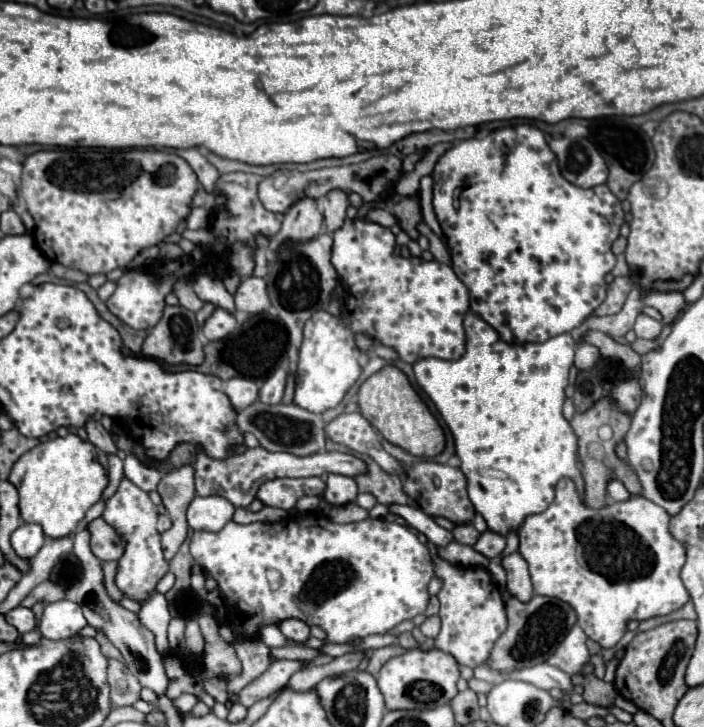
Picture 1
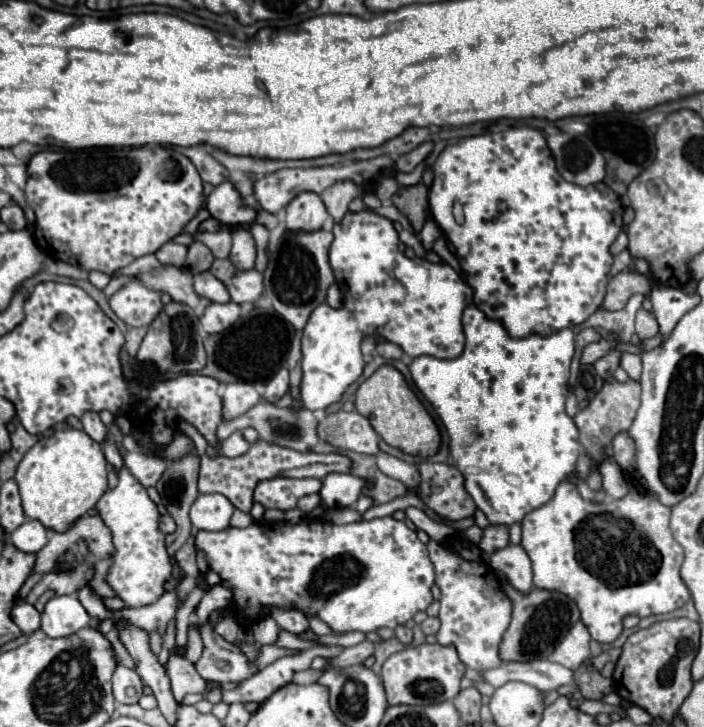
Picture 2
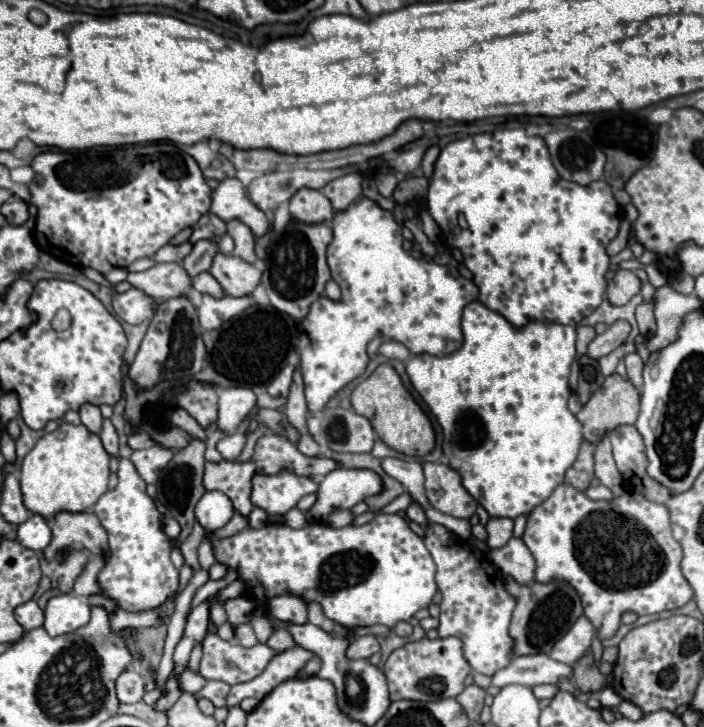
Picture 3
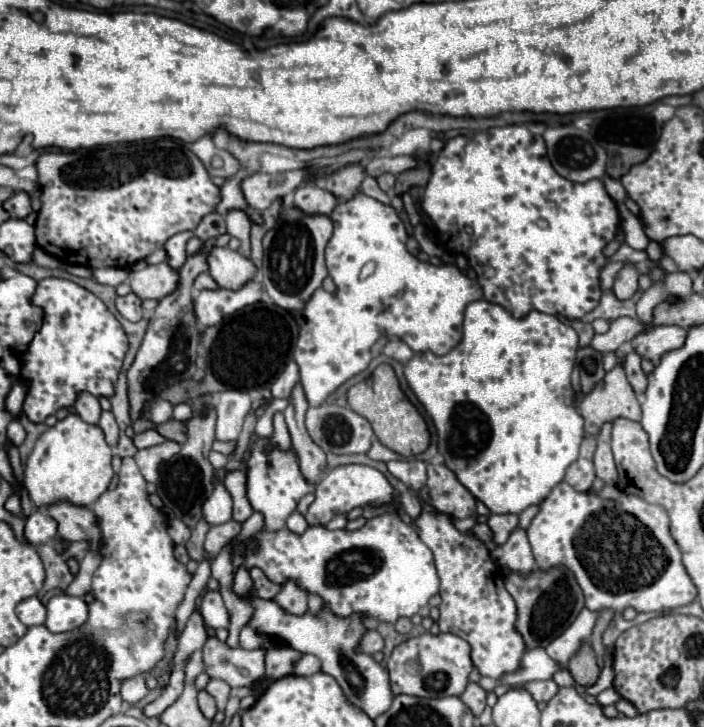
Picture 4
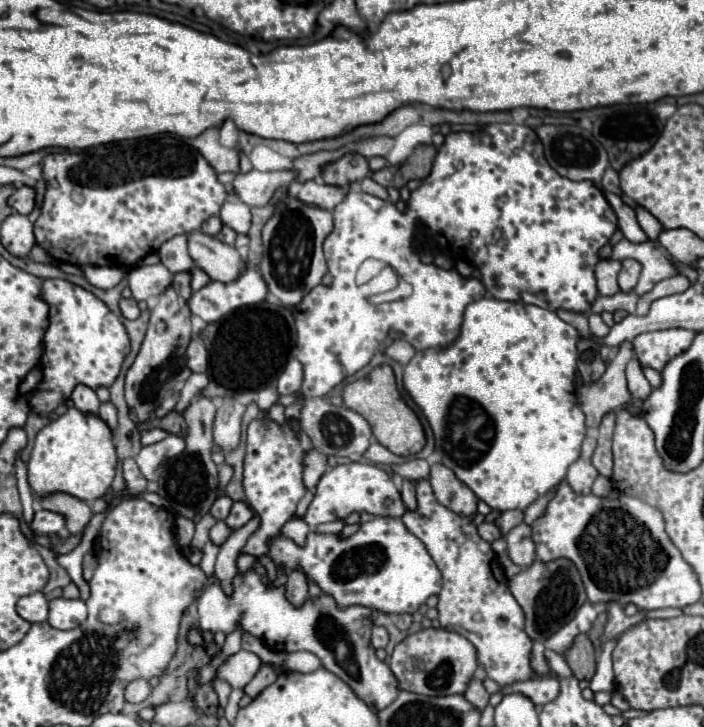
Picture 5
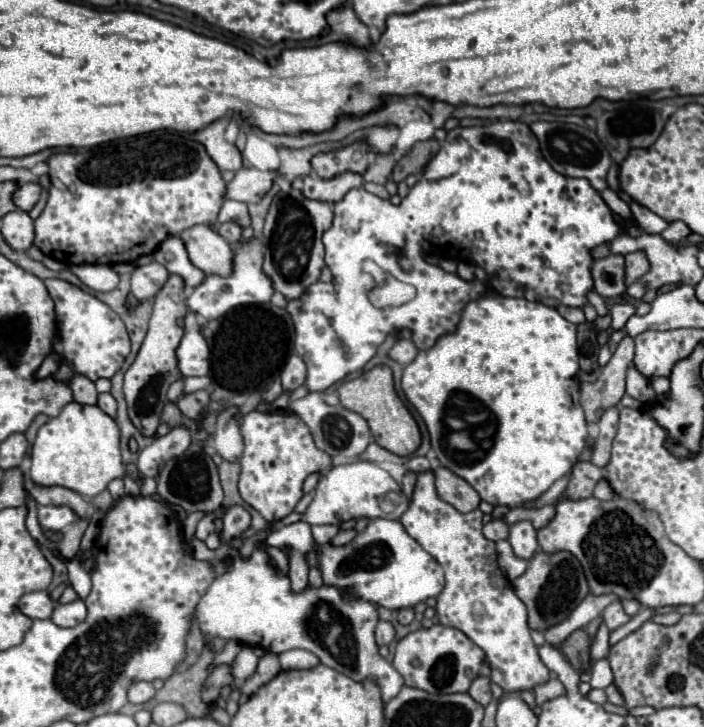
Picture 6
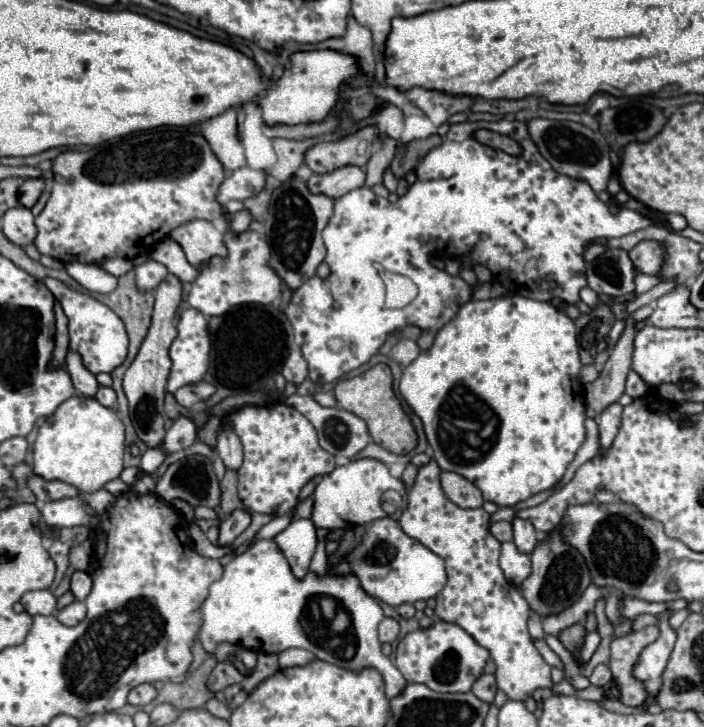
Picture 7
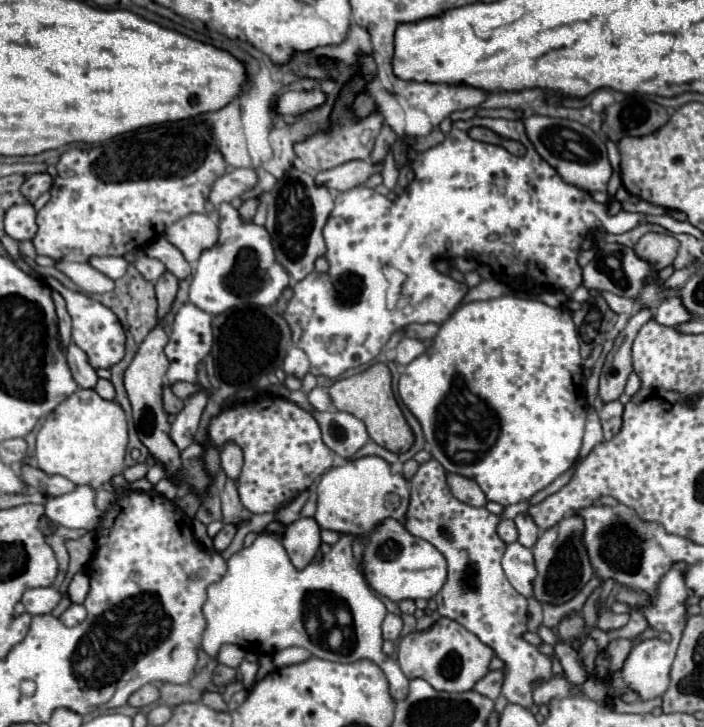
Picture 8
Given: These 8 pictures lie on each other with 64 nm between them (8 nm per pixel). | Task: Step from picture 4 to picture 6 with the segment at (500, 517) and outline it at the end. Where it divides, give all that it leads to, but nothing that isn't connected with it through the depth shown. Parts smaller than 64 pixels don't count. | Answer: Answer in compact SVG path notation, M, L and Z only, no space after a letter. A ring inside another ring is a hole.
M546 504L542 508L512 508L506 514L506 522L514 524L514 522L520 522L520 520L528 520L528 522L532 522L532 526L536 530L540 530L546 524L550 524L550 520L554 518L554 514L556 514L554 504Z

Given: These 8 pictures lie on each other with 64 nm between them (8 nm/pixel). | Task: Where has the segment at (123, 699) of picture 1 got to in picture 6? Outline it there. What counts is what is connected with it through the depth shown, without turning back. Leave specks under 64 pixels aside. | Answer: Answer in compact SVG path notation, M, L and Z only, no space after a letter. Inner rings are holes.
M134 682L128 690L128 700L132 704L144 704L144 702L152 700L154 694L156 694L156 690L154 690L152 682Z

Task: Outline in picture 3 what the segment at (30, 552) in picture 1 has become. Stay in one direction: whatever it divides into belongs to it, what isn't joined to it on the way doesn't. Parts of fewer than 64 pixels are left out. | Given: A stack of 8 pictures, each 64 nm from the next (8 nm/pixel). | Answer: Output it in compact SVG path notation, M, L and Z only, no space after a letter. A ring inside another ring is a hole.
M30 514L30 518L18 528L18 542L30 550L44 550L52 540L52 530L48 520L38 514Z

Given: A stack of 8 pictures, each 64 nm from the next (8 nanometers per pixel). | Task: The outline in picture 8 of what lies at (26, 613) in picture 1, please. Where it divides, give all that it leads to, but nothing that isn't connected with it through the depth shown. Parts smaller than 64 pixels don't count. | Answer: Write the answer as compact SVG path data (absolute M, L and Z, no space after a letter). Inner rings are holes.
M56 586L32 588L32 590L24 592L22 604L26 606L26 612L32 614L32 616L36 616L36 614L50 614L62 598L64 598L64 594Z

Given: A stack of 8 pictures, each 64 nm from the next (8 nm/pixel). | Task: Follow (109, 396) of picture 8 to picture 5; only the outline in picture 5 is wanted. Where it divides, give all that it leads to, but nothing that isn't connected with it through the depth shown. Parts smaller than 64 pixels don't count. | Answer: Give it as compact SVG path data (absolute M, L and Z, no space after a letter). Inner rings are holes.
M102 402L100 404L100 410L98 410L100 418L106 420L110 424L110 428L114 430L116 428L116 406L112 402Z

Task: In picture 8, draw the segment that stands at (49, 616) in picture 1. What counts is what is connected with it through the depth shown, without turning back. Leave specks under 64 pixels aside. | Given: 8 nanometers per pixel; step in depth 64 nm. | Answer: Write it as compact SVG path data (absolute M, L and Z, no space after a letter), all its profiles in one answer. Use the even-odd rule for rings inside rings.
M72 604L72 606L60 616L60 620L62 620L66 626L80 624L84 618L86 618L86 608L84 608L82 604Z

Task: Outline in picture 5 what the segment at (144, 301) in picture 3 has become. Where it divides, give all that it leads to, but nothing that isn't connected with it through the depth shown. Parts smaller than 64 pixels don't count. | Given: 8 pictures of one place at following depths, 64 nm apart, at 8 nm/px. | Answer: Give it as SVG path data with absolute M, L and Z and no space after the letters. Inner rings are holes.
M122 298L122 300L120 300L120 310L122 310L122 314L124 314L126 318L130 318L130 320L134 320L134 318L140 316L140 310L138 310L134 298L130 298L130 300Z

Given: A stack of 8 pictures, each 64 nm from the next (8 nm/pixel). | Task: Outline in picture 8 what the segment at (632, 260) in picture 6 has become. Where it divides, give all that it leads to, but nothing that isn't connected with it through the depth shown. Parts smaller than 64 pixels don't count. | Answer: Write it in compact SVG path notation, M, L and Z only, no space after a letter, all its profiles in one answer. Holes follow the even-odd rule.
M648 232L638 240L634 250L640 258L654 262L656 268L660 270L660 268L666 268L674 262L674 258L678 254L678 240L670 234Z

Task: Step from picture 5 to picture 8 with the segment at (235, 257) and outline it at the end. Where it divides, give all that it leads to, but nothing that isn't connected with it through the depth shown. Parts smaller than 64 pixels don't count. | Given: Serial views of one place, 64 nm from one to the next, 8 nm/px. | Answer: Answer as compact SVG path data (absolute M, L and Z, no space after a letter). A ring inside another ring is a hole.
M192 212L190 216L184 216L182 220L170 224L170 228L164 232L164 238L174 244L190 264L194 264L200 258L202 250L216 244L218 226L210 220L210 216Z

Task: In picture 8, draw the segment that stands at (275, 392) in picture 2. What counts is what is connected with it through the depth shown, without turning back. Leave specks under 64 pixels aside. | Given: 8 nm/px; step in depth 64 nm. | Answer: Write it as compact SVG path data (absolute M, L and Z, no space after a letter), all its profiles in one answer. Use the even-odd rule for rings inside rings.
M290 348L290 352L286 352L286 360L282 362L282 368L286 374L302 380L310 372L310 362L306 352L302 352L300 348Z

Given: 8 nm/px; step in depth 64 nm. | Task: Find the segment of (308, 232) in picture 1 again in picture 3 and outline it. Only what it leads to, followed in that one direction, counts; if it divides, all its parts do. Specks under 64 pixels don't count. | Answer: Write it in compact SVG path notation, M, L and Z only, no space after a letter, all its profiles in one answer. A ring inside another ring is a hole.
M300 188L290 200L290 214L300 222L330 222L334 216L334 208L322 192L314 188Z

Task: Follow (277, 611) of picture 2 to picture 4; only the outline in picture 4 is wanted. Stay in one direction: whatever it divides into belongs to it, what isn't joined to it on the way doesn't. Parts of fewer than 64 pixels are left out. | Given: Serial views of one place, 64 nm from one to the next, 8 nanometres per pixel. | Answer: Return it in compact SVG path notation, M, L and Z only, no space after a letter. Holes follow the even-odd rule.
M288 580L274 600L290 614L304 614L306 602L308 602L308 592L304 588L298 588L296 580Z

